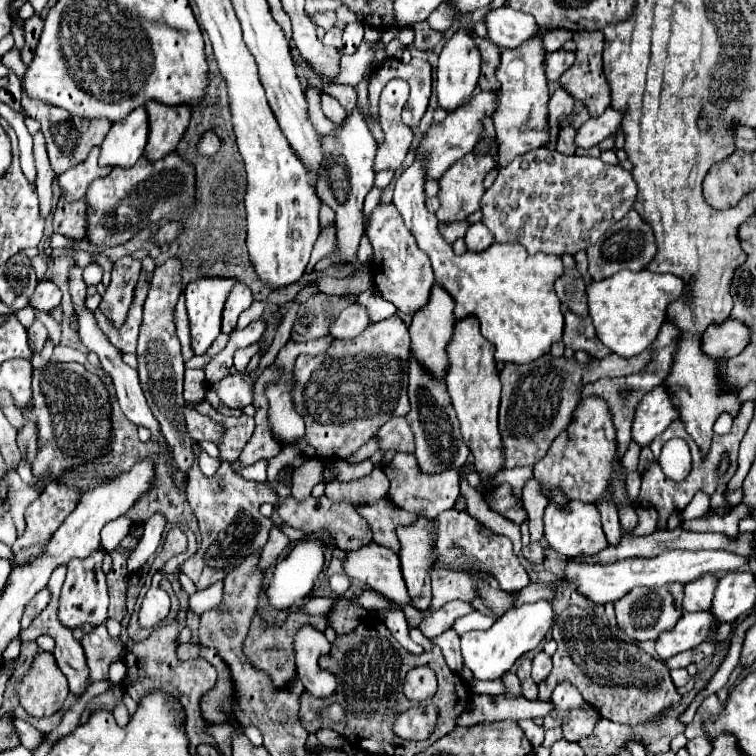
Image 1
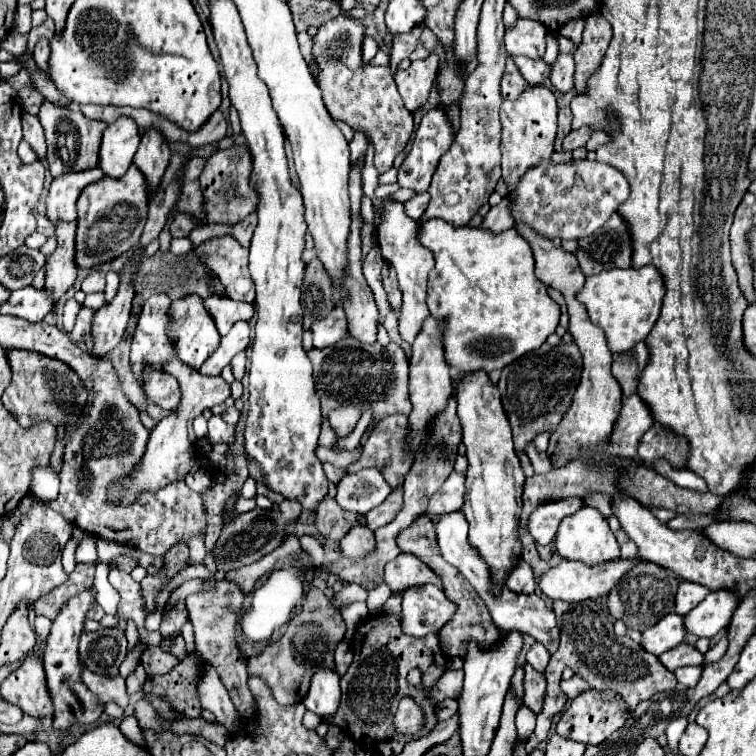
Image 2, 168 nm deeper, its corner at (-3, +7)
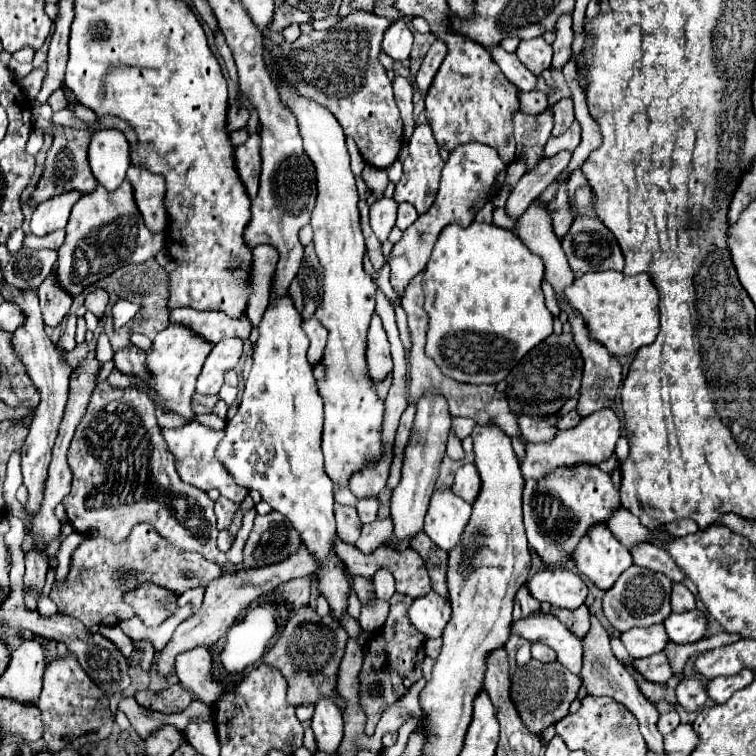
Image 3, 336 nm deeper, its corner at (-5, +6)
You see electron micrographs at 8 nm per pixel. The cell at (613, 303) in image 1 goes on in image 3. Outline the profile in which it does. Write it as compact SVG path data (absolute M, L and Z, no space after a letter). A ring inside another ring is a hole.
M593 271L575 279L567 289L565 297L589 329L589 337L615 357L631 355L637 349L651 345L659 331L659 295L647 273L627 277L617 271Z

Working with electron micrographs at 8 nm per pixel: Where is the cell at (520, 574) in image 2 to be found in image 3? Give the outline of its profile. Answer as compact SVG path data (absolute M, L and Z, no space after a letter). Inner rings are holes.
M521 587L515 597L515 609L513 609L513 621L527 619L527 615L533 615L539 611L539 601L533 599L527 591L527 587Z

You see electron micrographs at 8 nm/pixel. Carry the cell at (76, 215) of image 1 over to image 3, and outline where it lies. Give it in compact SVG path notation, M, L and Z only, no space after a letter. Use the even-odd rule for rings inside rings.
M51 275L49 279L45 279L41 283L41 287L37 289L37 293L39 293L39 301L41 301L41 311L43 311L45 325L49 325L49 327L61 325L61 321L69 313L73 297L69 293L65 293L55 283L55 275Z

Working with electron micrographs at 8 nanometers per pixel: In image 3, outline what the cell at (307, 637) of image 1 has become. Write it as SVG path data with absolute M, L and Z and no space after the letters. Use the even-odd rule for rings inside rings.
M331 699L317 701L311 729L315 733L317 751L331 755L339 749L343 739L343 717L339 707Z

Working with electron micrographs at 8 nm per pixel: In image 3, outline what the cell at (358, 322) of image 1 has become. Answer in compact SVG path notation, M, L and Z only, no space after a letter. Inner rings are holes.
M311 317L311 319L303 321L303 331L311 339L311 345L309 345L309 351L307 351L307 361L311 365L315 365L315 363L319 363L321 353L323 353L325 343L327 343L327 329L315 317Z

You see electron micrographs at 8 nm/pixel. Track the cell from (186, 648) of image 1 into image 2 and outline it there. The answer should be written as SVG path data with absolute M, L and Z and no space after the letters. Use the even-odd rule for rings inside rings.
M151 646L143 652L141 662L143 662L147 674L155 676L155 674L167 674L173 666L179 664L179 658L173 656L171 652L163 652L159 646Z

